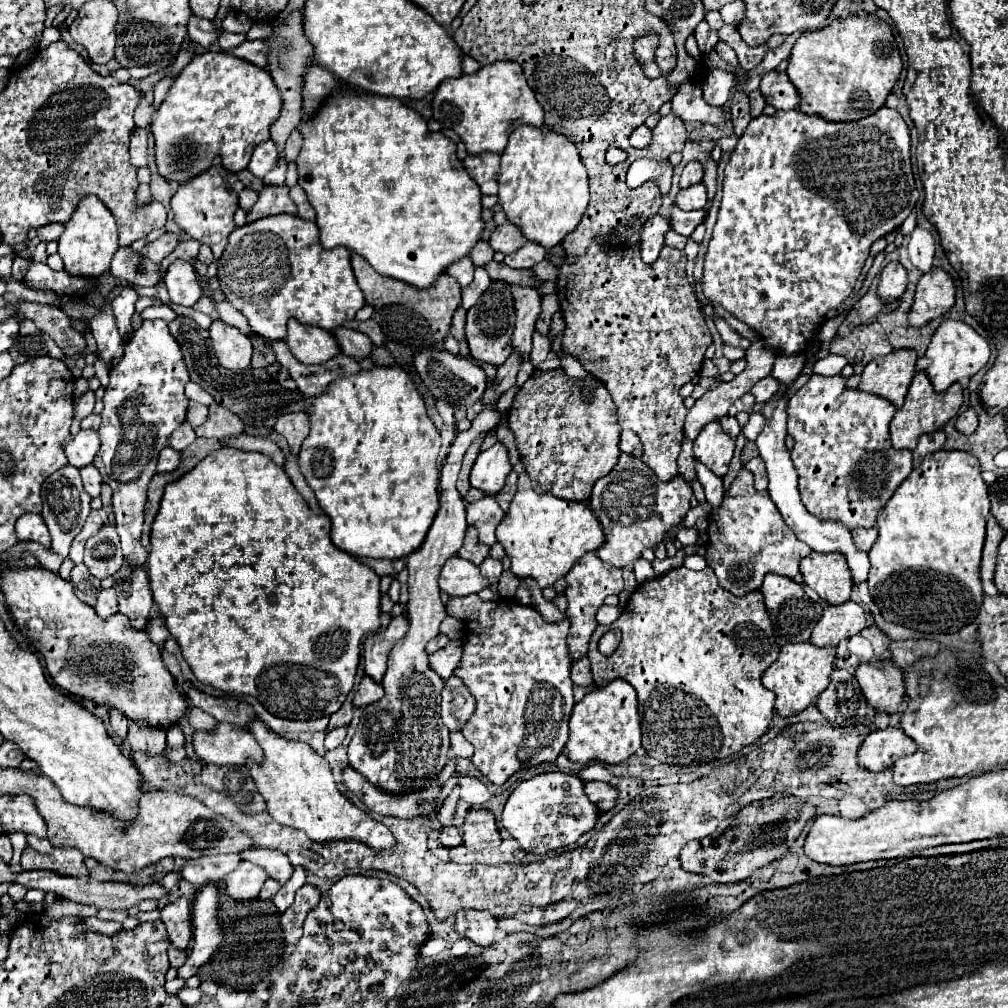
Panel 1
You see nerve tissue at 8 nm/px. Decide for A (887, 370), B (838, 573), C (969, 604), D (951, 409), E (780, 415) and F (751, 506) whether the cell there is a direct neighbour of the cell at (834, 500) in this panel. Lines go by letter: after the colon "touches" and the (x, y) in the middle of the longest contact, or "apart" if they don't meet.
A: touches (879, 397)
B: apart
C: touches (891, 496)
D: touches (890, 439)
E: touches (803, 503)
F: apart

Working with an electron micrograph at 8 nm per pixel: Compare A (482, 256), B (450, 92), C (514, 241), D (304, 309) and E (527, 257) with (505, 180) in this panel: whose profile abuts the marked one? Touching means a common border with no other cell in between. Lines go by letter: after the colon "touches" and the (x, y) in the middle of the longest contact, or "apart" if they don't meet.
A: apart
B: touches (518, 127)
C: touches (519, 229)
D: apart
E: touches (539, 245)

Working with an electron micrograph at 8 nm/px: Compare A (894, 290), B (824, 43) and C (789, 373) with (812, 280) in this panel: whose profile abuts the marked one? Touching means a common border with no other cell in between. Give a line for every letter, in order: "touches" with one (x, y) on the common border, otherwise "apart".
A: apart
B: touches (838, 121)
C: touches (792, 354)

